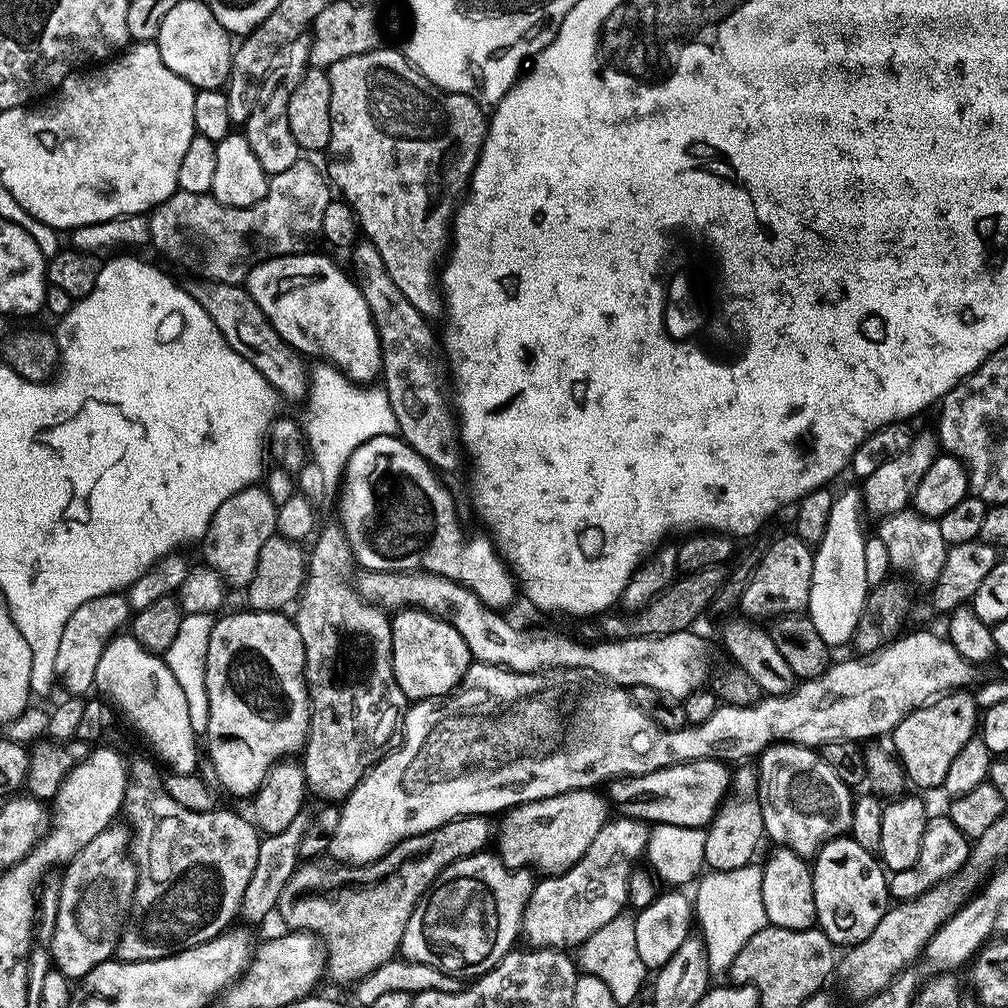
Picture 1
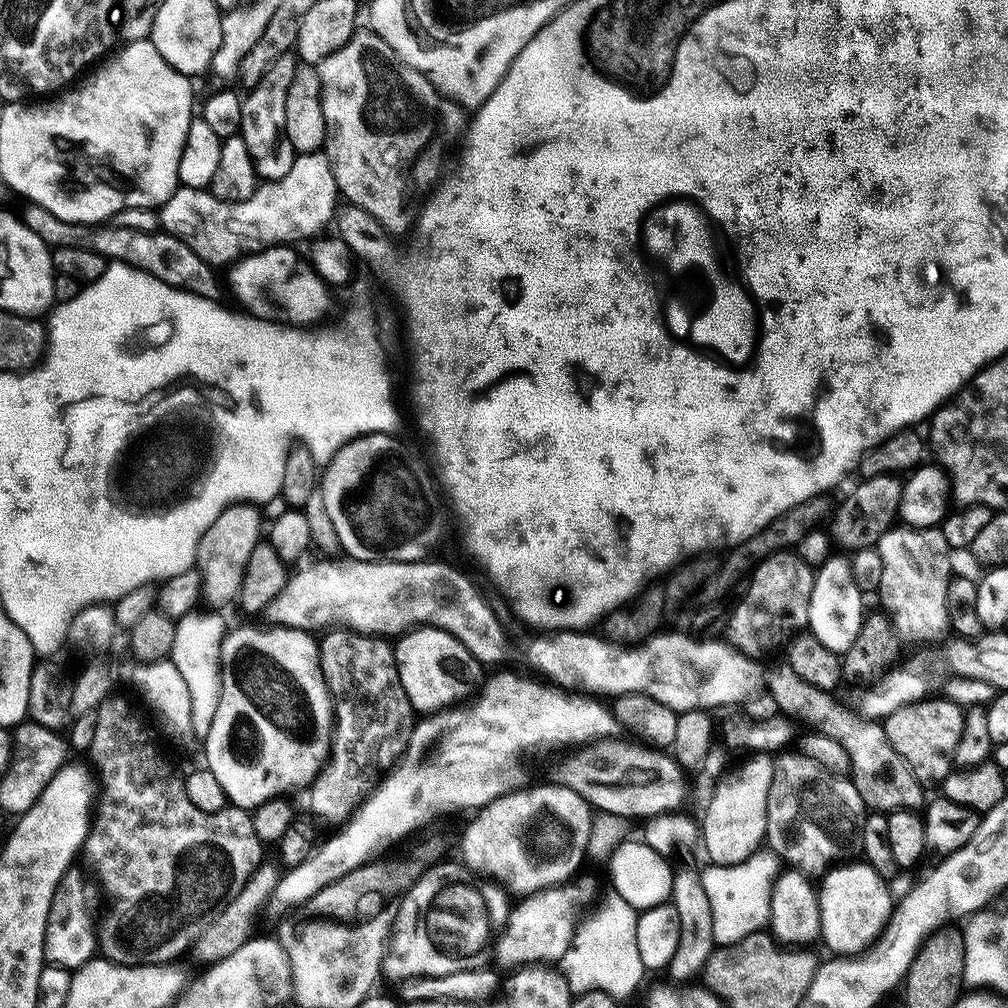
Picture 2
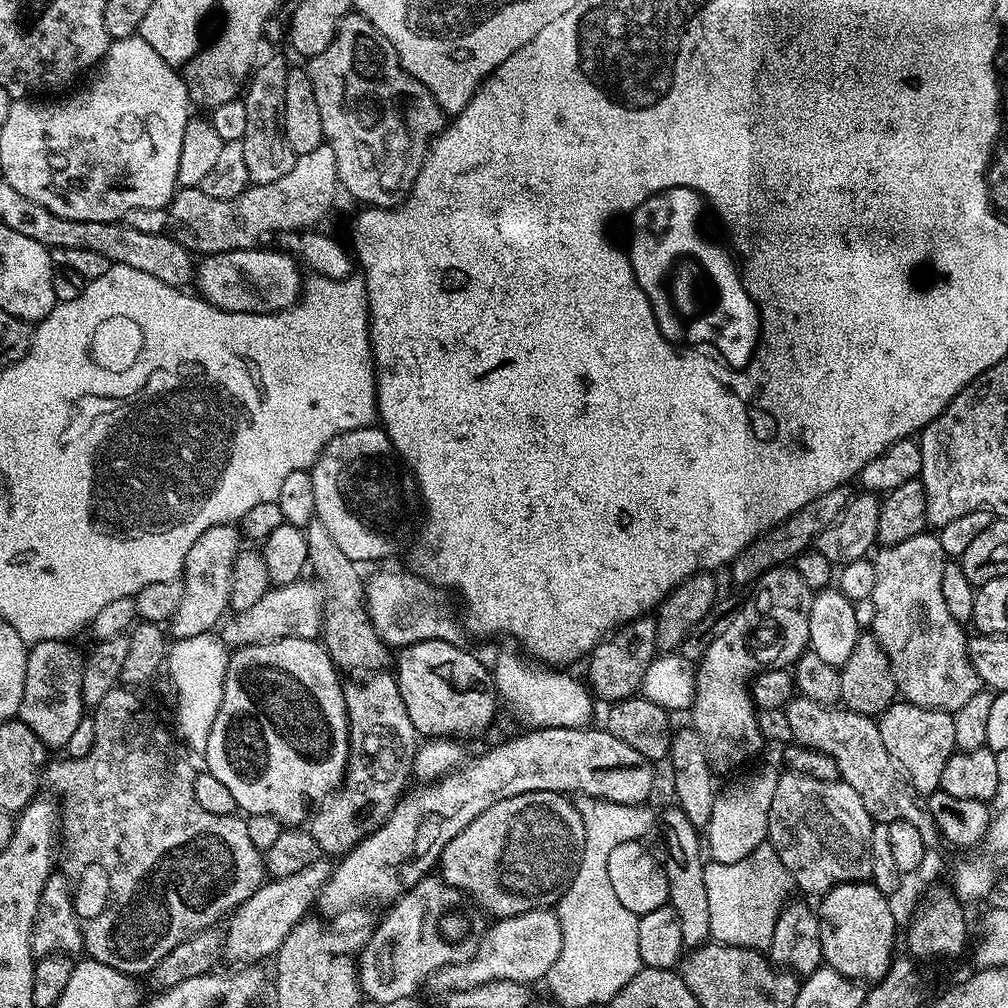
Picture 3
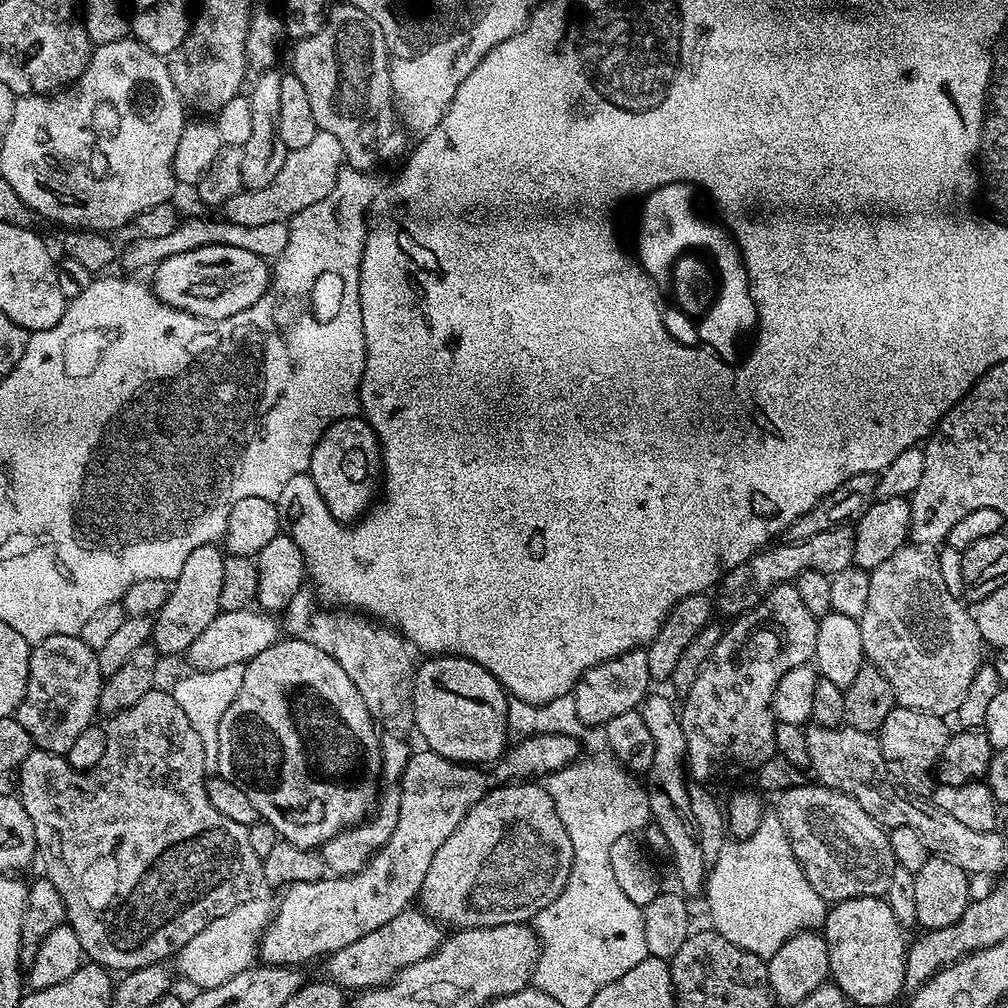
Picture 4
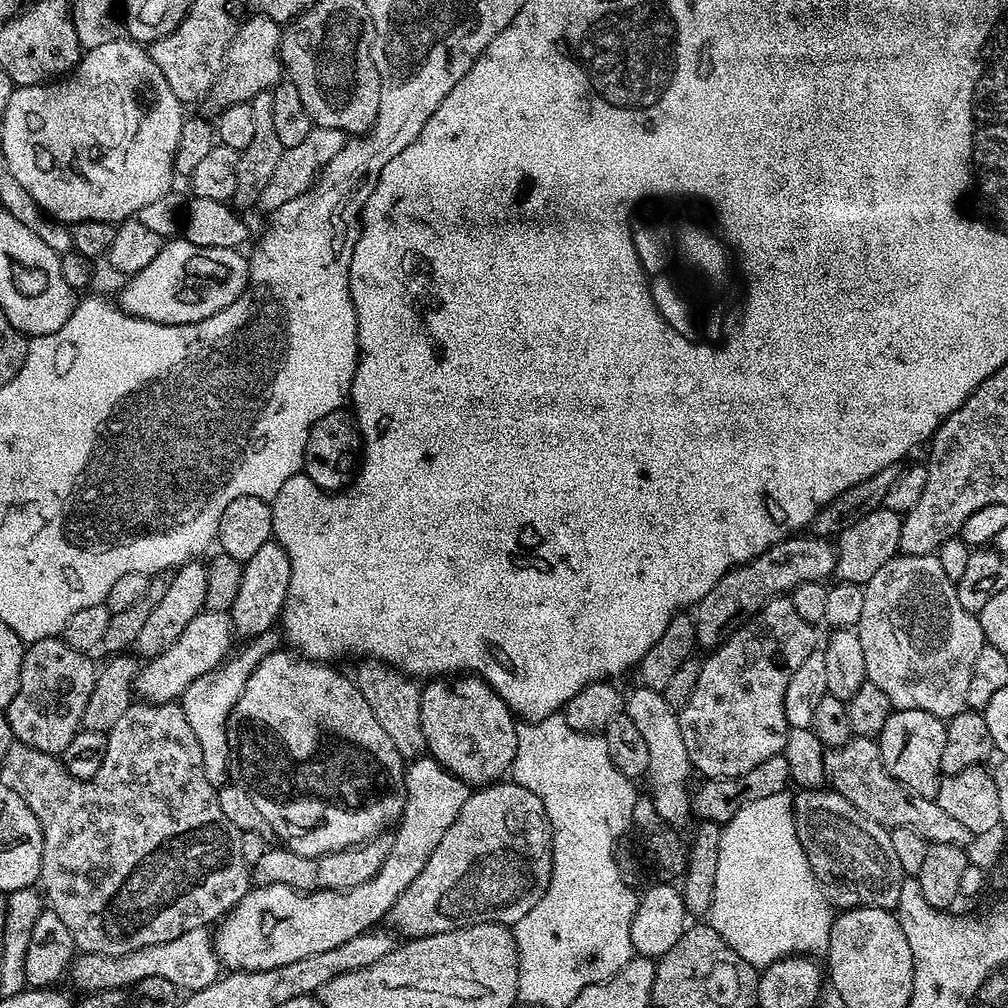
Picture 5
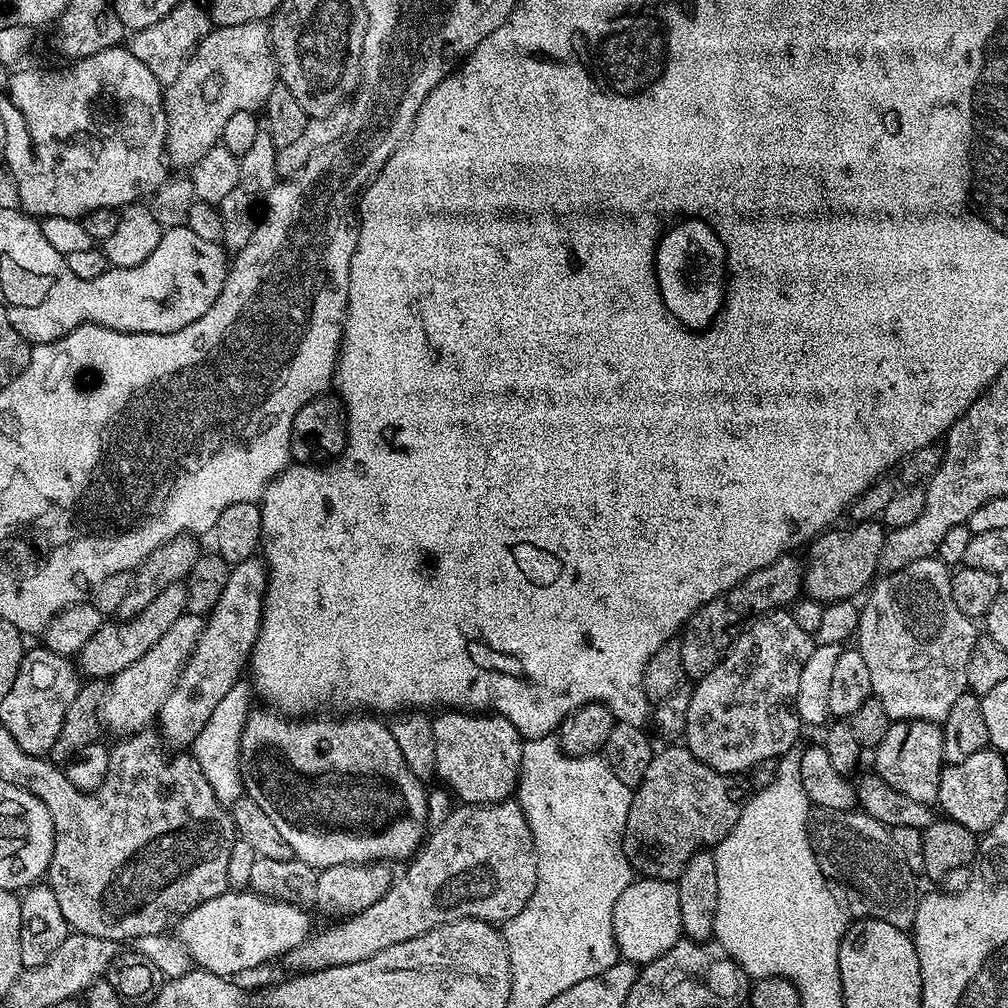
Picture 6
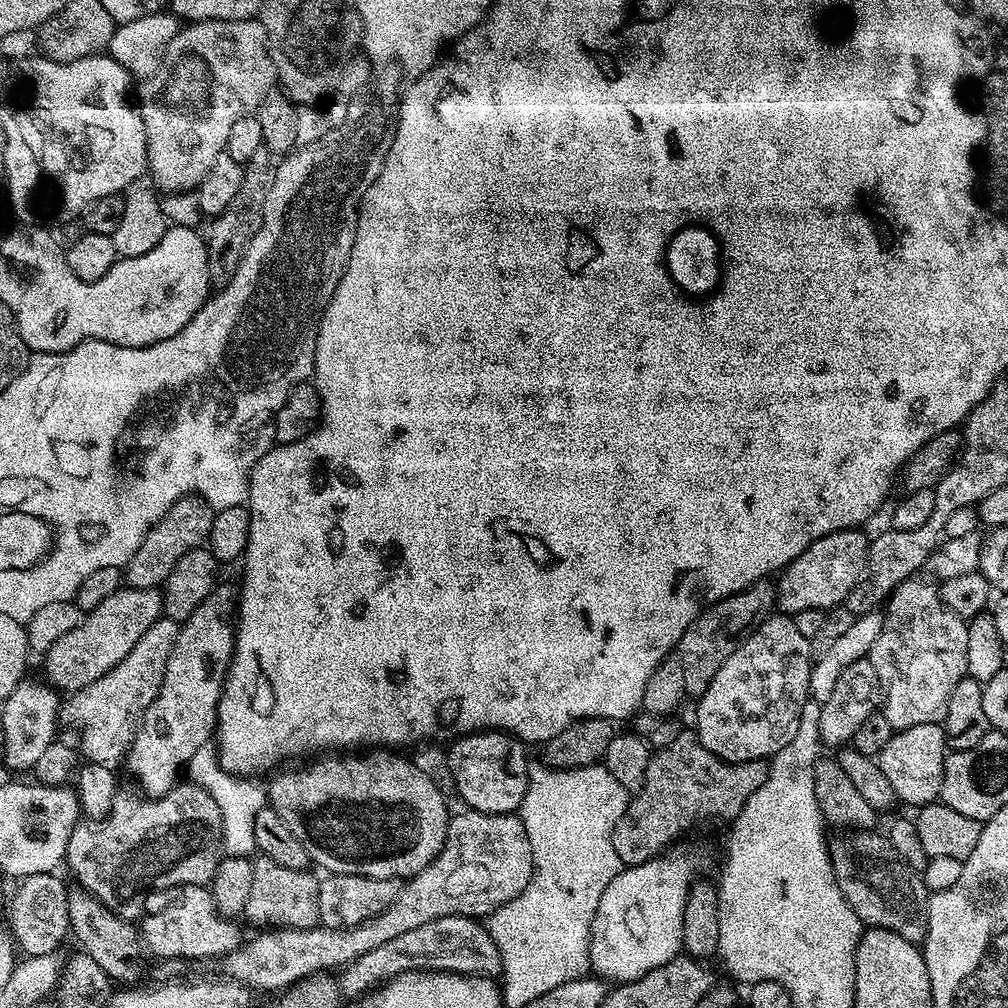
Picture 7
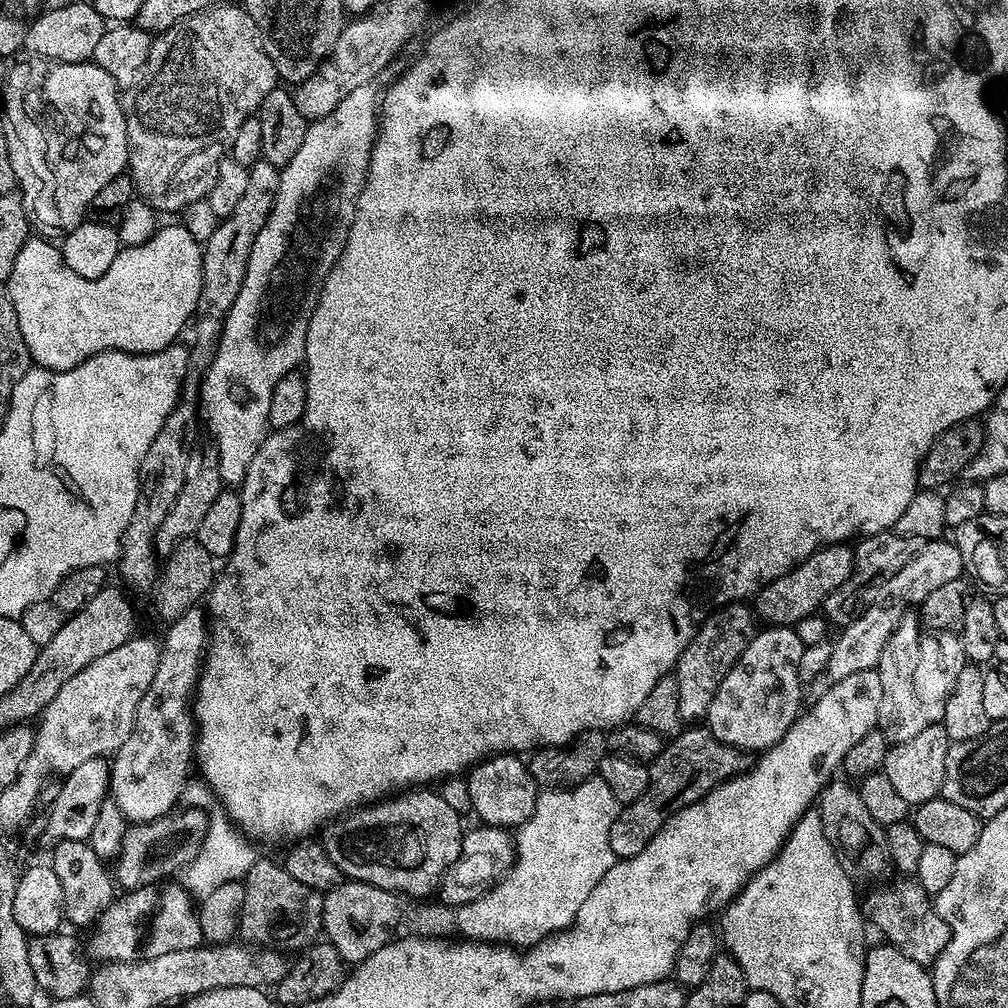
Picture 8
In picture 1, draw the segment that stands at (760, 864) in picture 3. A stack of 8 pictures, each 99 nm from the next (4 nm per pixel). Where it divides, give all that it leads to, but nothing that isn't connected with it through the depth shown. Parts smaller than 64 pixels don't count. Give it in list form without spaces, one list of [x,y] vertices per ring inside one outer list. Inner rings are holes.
[[[751,862],[728,872],[708,870],[699,877],[695,888],[694,920],[701,928],[699,931],[708,955],[709,969],[713,973],[727,973],[738,950],[742,950],[742,946],[746,946],[746,942],[750,942],[758,930],[769,925],[766,906],[762,906],[762,867],[759,863]]]

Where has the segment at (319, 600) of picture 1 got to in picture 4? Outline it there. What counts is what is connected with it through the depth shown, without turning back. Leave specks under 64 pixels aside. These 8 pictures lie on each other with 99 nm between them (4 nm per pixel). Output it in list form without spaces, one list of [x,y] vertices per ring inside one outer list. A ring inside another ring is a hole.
[[[385,743],[382,748],[382,773],[388,785],[380,792],[380,805],[376,813],[369,815],[351,828],[344,828],[338,835],[330,838],[320,845],[318,851],[324,859],[324,867],[332,876],[352,876],[360,872],[369,862],[370,858],[379,852],[386,842],[390,842],[390,834],[394,834],[394,826],[398,826],[398,810],[400,809],[400,778],[404,775],[408,765],[410,748],[404,744]]]

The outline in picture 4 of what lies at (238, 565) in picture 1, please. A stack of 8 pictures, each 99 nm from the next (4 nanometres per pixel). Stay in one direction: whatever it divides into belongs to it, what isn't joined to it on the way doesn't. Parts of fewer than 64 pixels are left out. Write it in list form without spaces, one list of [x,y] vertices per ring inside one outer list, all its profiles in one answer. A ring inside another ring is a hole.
[[[216,544],[190,550],[190,558],[186,558],[178,578],[171,581],[166,602],[152,620],[150,643],[161,657],[187,653],[190,642],[194,642],[194,638],[198,638],[198,634],[202,634],[202,630],[206,630],[220,613],[224,558],[225,553]]]

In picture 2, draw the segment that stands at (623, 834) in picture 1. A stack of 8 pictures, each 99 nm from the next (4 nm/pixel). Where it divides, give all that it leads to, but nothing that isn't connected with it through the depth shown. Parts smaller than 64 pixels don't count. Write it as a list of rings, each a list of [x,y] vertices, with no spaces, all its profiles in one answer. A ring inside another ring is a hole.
[[[580,879],[558,884],[555,888],[544,888],[541,892],[535,892],[533,896],[523,897],[519,901],[520,905],[509,914],[504,934],[501,938],[499,935],[495,943],[495,959],[497,961],[500,959],[508,970],[517,966],[559,962],[572,945],[578,921],[581,919],[580,908],[586,907],[596,892],[595,886],[590,881]]]

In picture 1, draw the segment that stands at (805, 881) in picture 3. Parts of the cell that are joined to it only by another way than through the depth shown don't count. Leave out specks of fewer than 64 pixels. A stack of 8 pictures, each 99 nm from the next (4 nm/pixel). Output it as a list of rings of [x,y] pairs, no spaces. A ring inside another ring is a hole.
[[[781,742],[779,744],[772,744],[770,745],[765,752],[761,752],[758,757],[758,763],[760,763],[760,766],[758,765],[758,775],[756,777],[756,789],[754,791],[755,799],[759,801],[760,808],[761,808],[761,816],[762,816],[762,822],[764,823],[764,836],[767,837],[769,840],[772,839],[771,842],[773,845],[779,846],[781,848],[789,848],[790,850],[794,850],[794,854],[798,854],[799,856],[805,857],[805,858],[812,858],[815,857],[816,853],[820,851],[820,848],[823,844],[830,840],[837,840],[838,837],[845,835],[851,829],[852,826],[852,801],[854,799],[854,792],[853,789],[849,788],[848,785],[844,784],[842,782],[842,778],[838,778],[838,774],[834,774],[834,770],[830,770],[830,766],[824,761],[823,755],[817,749],[814,748],[807,748],[805,744],[789,744],[787,742]]]

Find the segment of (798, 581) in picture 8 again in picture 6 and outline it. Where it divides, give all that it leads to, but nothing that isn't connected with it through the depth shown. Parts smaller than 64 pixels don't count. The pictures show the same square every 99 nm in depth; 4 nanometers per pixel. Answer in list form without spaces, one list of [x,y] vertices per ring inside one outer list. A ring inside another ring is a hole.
[[[861,520],[849,525],[849,528],[836,526],[825,530],[807,545],[808,560],[806,556],[803,587],[807,599],[818,600],[823,605],[839,605],[840,600],[856,595],[859,597],[877,579],[886,535],[883,523]]]

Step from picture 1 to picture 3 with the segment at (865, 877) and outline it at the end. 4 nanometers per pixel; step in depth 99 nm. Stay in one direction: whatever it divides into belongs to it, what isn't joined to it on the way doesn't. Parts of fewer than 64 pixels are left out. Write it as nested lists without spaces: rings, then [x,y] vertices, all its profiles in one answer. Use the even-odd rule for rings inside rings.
[[[871,882],[838,884],[824,893],[819,904],[824,964],[857,982],[880,980],[893,962],[892,947],[896,944],[896,916],[888,905],[889,897],[883,896]]]

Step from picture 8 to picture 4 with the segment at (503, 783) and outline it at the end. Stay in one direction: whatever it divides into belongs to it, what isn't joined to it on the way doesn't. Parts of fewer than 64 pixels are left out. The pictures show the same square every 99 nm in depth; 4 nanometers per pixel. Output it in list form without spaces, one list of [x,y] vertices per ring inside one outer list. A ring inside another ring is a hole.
[[[432,654],[427,657],[424,665],[417,667],[412,682],[412,701],[414,702],[414,728],[425,740],[431,751],[437,752],[442,758],[455,760],[458,764],[485,766],[491,760],[499,761],[509,747],[508,735],[508,701],[509,693],[477,660],[467,660],[464,656]]]

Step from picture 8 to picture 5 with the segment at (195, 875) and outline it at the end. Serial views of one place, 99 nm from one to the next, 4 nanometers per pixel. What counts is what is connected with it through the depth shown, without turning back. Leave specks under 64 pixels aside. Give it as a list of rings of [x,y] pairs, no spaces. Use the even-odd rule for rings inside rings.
[[[271,628],[251,637],[245,644],[247,645],[240,652],[238,650],[231,655],[209,678],[204,677],[191,683],[180,699],[181,708],[186,714],[187,722],[190,723],[190,730],[194,731],[194,736],[198,738],[202,749],[206,778],[217,788],[228,778],[229,742],[225,734],[228,714],[242,696],[250,674],[261,664],[262,659],[281,647],[282,636],[277,629]]]

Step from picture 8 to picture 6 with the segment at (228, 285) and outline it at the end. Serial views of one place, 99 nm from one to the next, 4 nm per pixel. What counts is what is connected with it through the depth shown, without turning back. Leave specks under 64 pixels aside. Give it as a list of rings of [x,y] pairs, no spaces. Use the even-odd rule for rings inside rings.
[[[261,126],[258,130],[258,138],[254,138],[250,150],[240,156],[238,166],[238,182],[226,198],[218,206],[220,212],[220,236],[218,240],[229,253],[235,254],[250,242],[250,234],[254,234],[258,223],[258,209],[268,198],[268,191],[278,182],[276,175],[276,153],[277,149],[270,138],[270,130]]]

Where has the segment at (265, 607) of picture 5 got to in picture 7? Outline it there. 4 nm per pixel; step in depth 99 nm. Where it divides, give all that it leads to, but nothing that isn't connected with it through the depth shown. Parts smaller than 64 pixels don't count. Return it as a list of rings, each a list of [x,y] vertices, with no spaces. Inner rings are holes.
[[[220,582],[197,606],[194,614],[190,614],[190,618],[186,618],[180,624],[180,632],[176,635],[176,641],[170,650],[170,658],[166,662],[166,674],[162,674],[162,686],[154,702],[141,718],[140,728],[136,732],[134,742],[128,747],[126,757],[128,772],[136,779],[135,787],[146,796],[153,798],[165,796],[171,788],[176,787],[194,752],[200,747],[209,745],[213,739],[217,721],[216,707],[220,701],[220,695],[224,692],[224,679],[228,676],[228,667],[232,664],[232,655],[236,649],[234,617],[237,607],[237,585]]]

